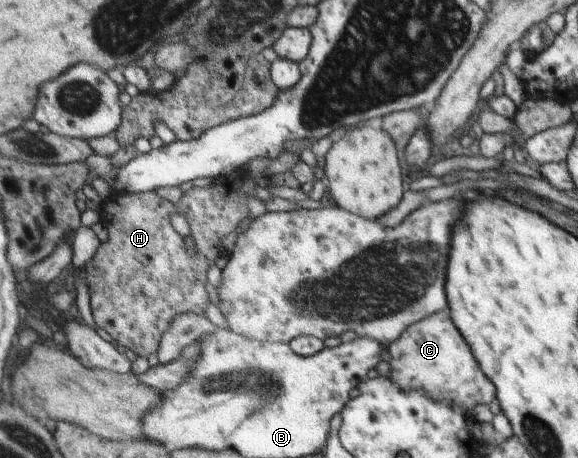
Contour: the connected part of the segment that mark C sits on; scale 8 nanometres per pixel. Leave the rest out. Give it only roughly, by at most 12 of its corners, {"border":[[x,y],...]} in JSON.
{"border":[[448,309],[387,345],[389,379],[406,393],[497,404]]}

